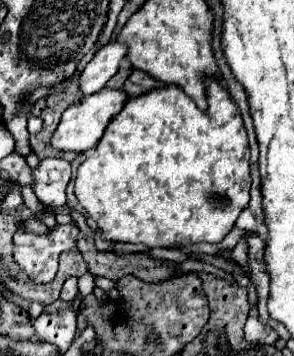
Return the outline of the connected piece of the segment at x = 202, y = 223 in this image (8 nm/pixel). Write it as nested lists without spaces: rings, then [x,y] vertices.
[[[207,80],[207,102],[209,110],[201,112],[195,102],[177,86],[165,86],[157,88],[153,92],[147,92],[143,96],[127,100],[125,108],[115,116],[115,120],[109,122],[103,138],[99,140],[97,148],[89,154],[89,158],[79,166],[77,178],[75,178],[75,196],[79,198],[81,206],[85,212],[97,222],[101,228],[101,236],[107,242],[133,242],[133,244],[143,244],[145,248],[181,248],[181,246],[191,246],[199,242],[211,242],[217,244],[221,242],[231,228],[235,226],[237,216],[241,210],[249,204],[249,188],[251,188],[251,174],[249,174],[249,142],[247,142],[247,132],[239,114],[239,108],[231,100],[229,92],[217,82],[217,80]]]

